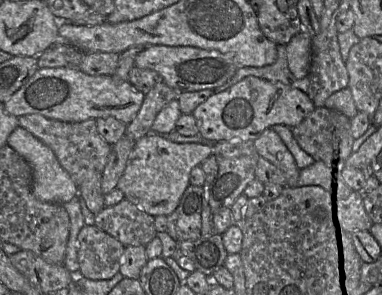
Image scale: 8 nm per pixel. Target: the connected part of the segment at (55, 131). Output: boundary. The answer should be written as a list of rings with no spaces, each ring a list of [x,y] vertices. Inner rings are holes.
[[[27,114],[18,117],[18,120],[19,126],[28,130],[54,152],[59,163],[69,173],[77,187],[94,174],[98,172],[102,174],[108,161],[111,145],[99,134],[96,119],[72,123],[49,119],[40,114]]]

